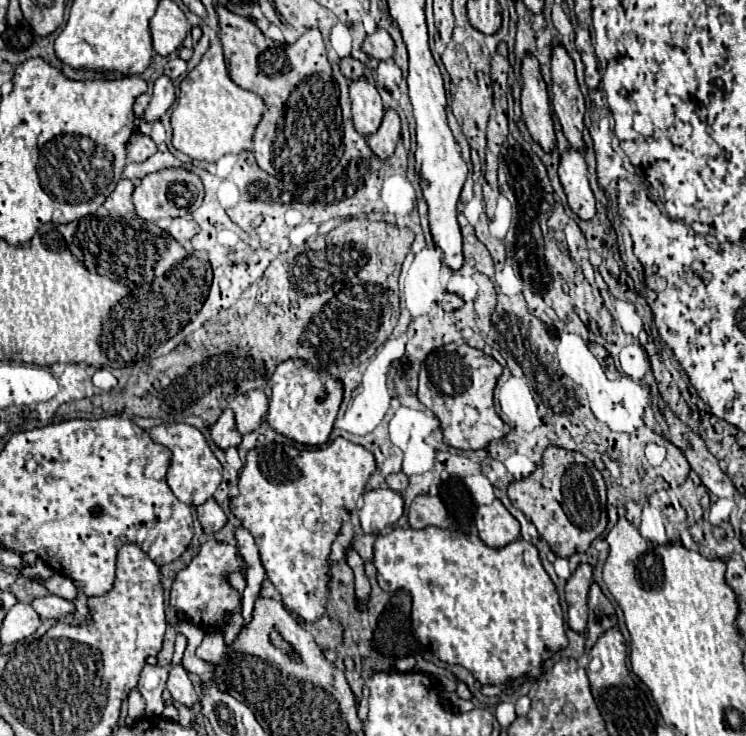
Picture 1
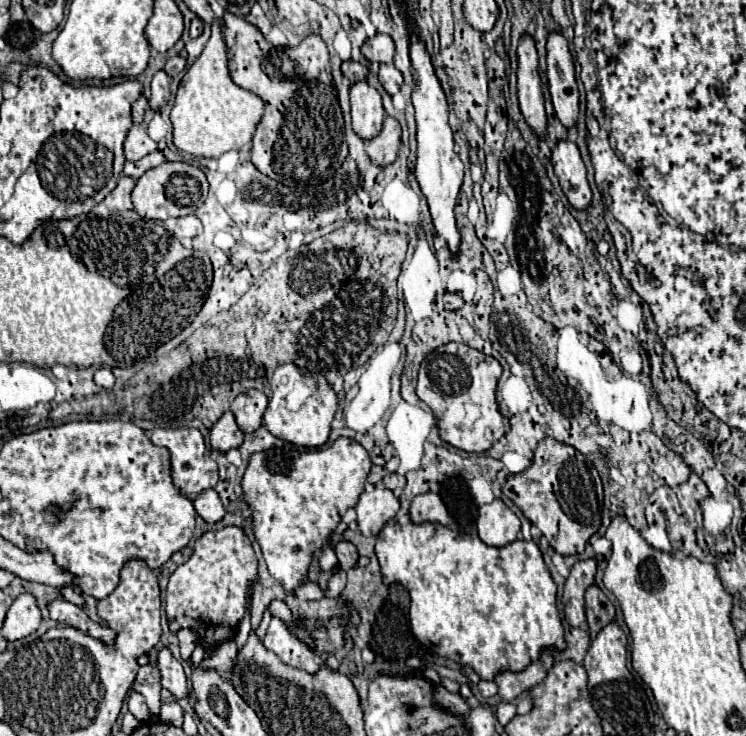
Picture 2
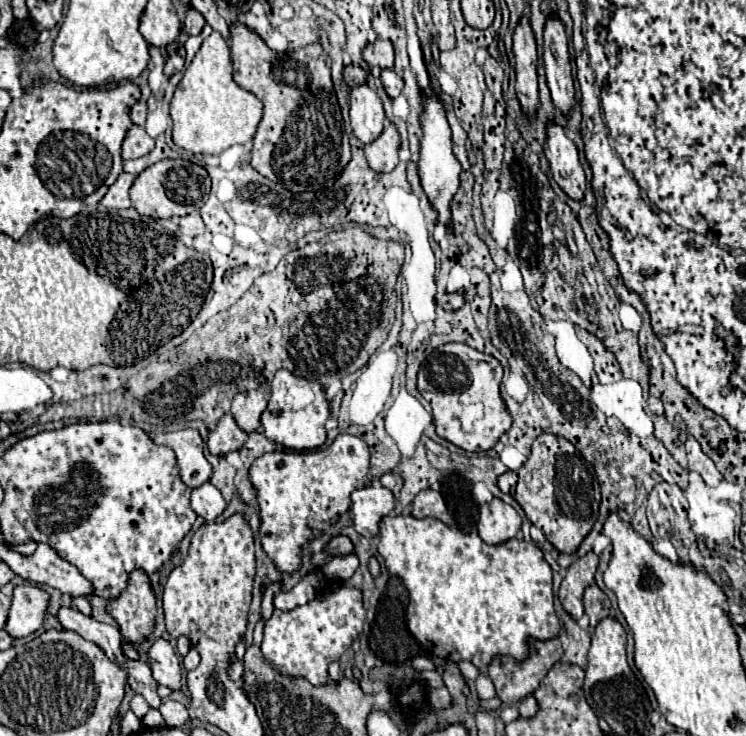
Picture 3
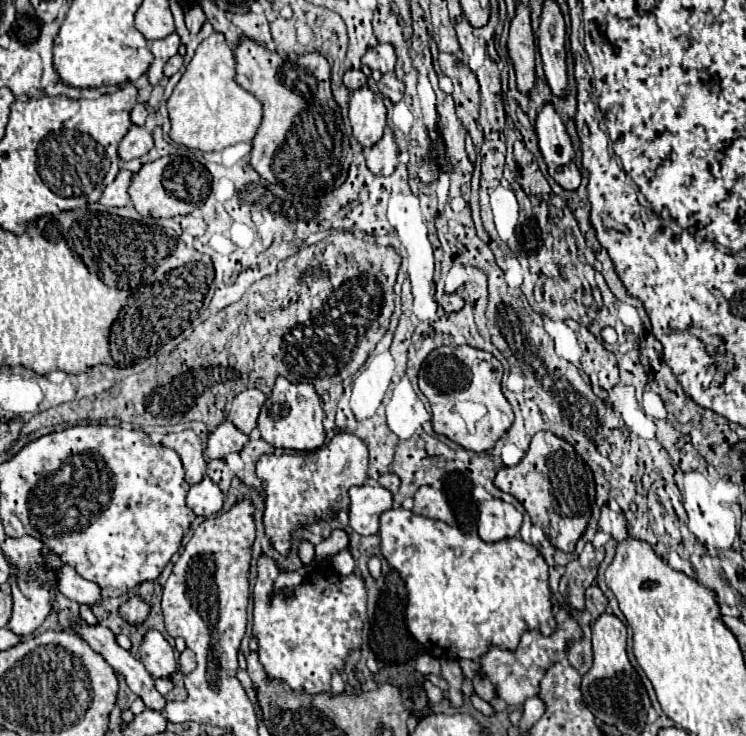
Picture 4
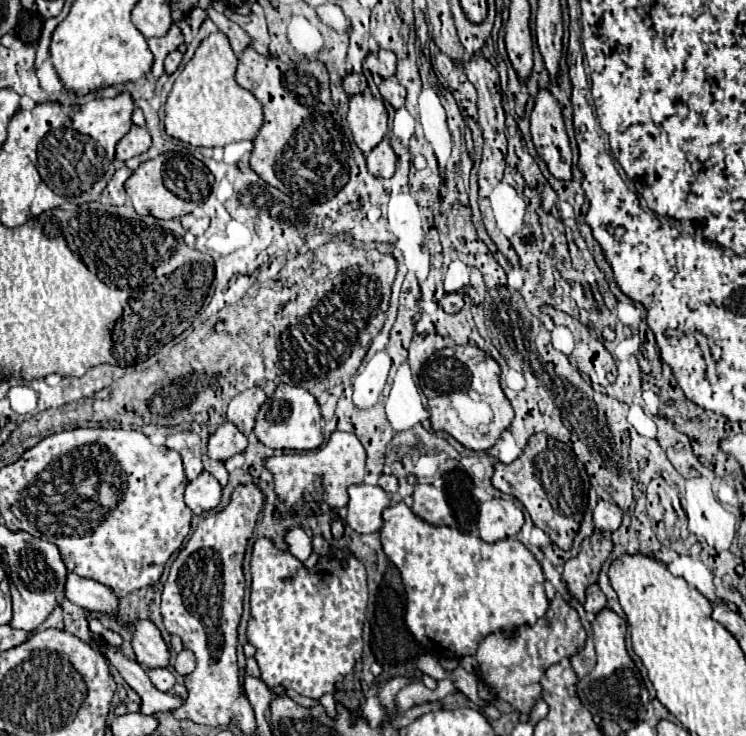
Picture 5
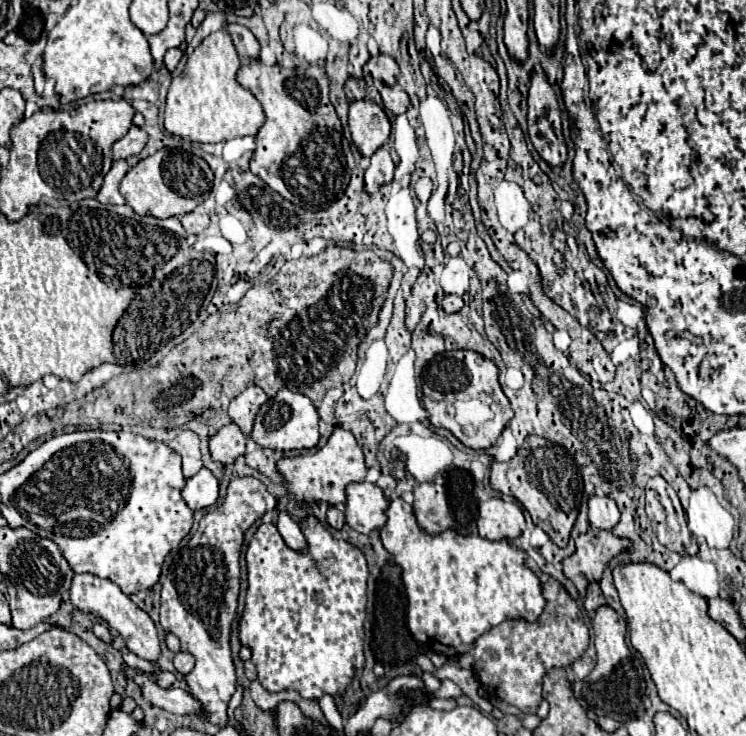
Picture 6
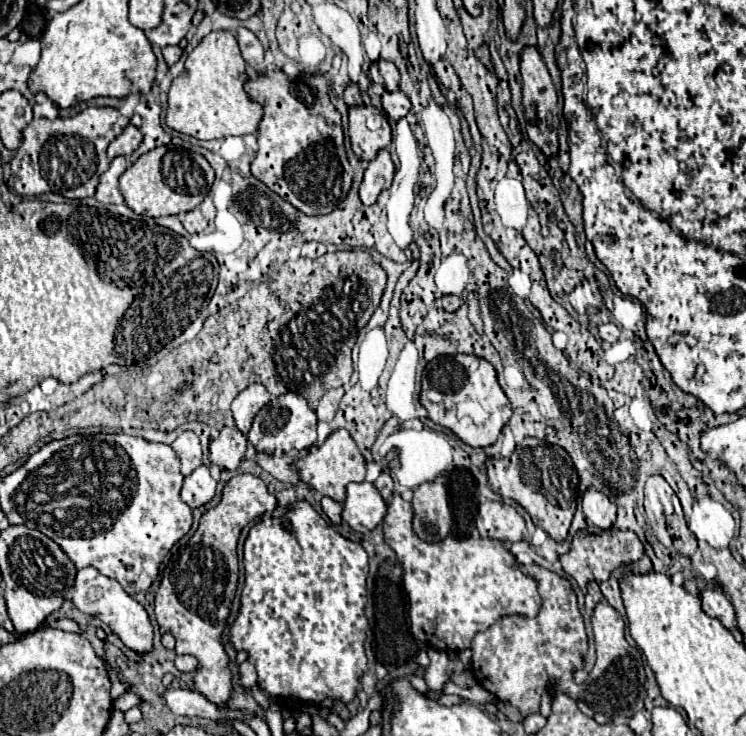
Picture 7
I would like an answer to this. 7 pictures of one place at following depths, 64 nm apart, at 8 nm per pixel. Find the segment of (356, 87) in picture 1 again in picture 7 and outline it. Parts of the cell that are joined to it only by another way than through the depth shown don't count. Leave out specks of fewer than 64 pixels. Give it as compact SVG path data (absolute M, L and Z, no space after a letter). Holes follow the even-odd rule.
M376 106L350 108L350 142L360 160L372 160L378 150L390 146L388 118Z

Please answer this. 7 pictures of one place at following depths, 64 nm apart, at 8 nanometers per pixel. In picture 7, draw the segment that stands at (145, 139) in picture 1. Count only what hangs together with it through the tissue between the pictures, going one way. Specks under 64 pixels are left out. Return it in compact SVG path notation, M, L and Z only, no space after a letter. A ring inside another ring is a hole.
M128 124L128 126L124 128L124 132L108 146L108 158L130 156L130 154L142 144L142 140L144 140L142 132L140 132L136 126Z

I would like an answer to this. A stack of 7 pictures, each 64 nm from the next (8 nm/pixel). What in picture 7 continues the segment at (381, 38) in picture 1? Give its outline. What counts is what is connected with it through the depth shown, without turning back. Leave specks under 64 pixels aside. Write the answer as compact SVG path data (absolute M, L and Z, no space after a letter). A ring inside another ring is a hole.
M378 60L378 68L380 68L380 74L384 78L384 86L388 92L394 92L398 90L398 82L400 82L400 72L398 68L392 64L392 62L386 62L386 60Z

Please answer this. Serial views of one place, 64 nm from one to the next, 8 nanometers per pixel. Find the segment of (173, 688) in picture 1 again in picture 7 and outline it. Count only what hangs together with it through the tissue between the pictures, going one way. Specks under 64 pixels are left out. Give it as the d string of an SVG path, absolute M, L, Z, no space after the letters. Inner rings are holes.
M84 568L82 572L76 574L76 580L74 580L74 596L72 596L72 602L74 606L84 612L84 614L92 614L92 616L100 616L100 620L104 624L108 624L116 636L134 652L138 654L146 654L146 652L152 652L154 648L154 630L152 630L152 622L146 614L146 610L130 596L124 592L124 588L108 578L108 576L102 576L98 570L94 568Z

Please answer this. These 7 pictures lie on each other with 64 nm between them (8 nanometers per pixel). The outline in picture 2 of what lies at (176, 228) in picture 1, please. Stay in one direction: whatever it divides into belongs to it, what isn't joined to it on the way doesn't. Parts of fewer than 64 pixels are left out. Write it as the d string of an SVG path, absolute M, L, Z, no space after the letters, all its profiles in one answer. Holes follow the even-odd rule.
M190 214L190 216L177 218L172 235L184 247L192 249L192 238L194 238L196 234L200 234L200 232L202 232L202 224L200 224L200 220L198 220L194 214Z

